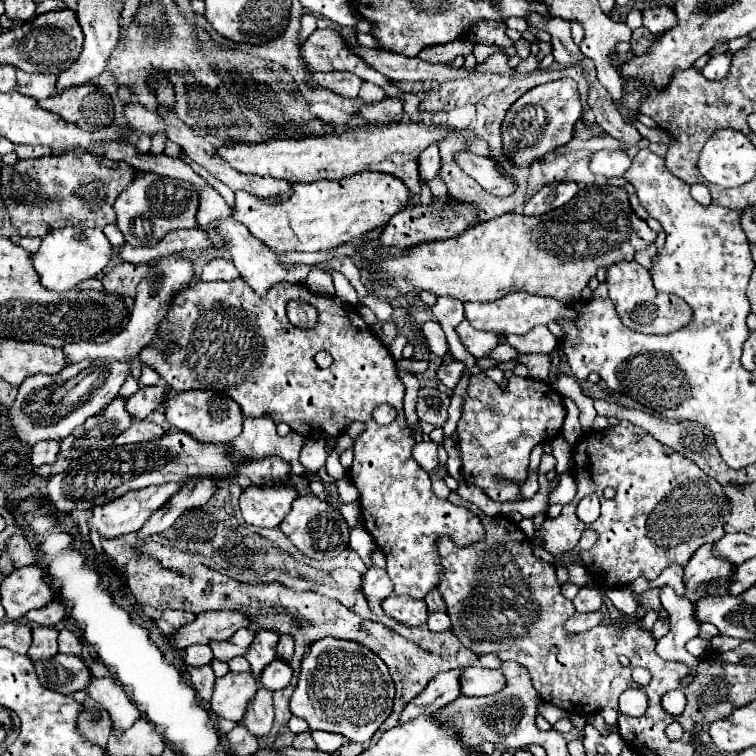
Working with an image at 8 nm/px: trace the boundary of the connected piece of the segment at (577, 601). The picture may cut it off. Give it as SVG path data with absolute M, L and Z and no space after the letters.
M582 587L582 589L578 591L578 595L574 597L574 607L576 607L576 611L582 611L582 613L598 611L598 609L602 607L600 589L598 589L598 587L594 587L594 589Z

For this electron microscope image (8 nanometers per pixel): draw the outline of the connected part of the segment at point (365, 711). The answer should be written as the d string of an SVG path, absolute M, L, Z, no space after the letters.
M322 637L312 643L300 663L298 685L290 699L290 711L302 717L310 729L340 733L350 741L368 741L392 711L394 683L386 663L368 647L348 641Z

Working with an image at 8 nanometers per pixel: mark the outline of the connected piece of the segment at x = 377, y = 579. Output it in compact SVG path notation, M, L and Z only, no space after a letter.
M372 567L368 573L362 577L362 591L368 599L378 599L384 601L386 597L392 595L392 581L384 569Z

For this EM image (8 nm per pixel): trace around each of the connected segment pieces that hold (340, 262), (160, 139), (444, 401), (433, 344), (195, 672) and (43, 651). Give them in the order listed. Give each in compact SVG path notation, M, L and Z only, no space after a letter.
M336 256L330 260L330 265L335 271L341 272L355 288L358 297L362 298L368 295L368 291L360 281L360 273L352 260L346 256Z
M158 131L154 135L152 135L150 152L155 155L162 153L165 148L166 140L167 136L163 131Z
M424 387L418 391L416 413L420 421L426 421L434 427L444 427L448 419L448 405L450 405L450 399L446 397L446 393L440 393L438 389Z
M428 321L428 323L422 325L422 333L428 339L430 353L444 359L446 353L448 353L448 341L446 341L446 335L444 335L442 327L438 323L434 323L434 321Z
M188 667L188 673L190 673L190 679L192 679L192 685L194 689L198 691L198 695L208 703L212 699L212 691L214 691L214 671L212 667Z
M32 627L32 647L28 657L36 663L40 659L50 659L58 653L58 629L54 627Z

